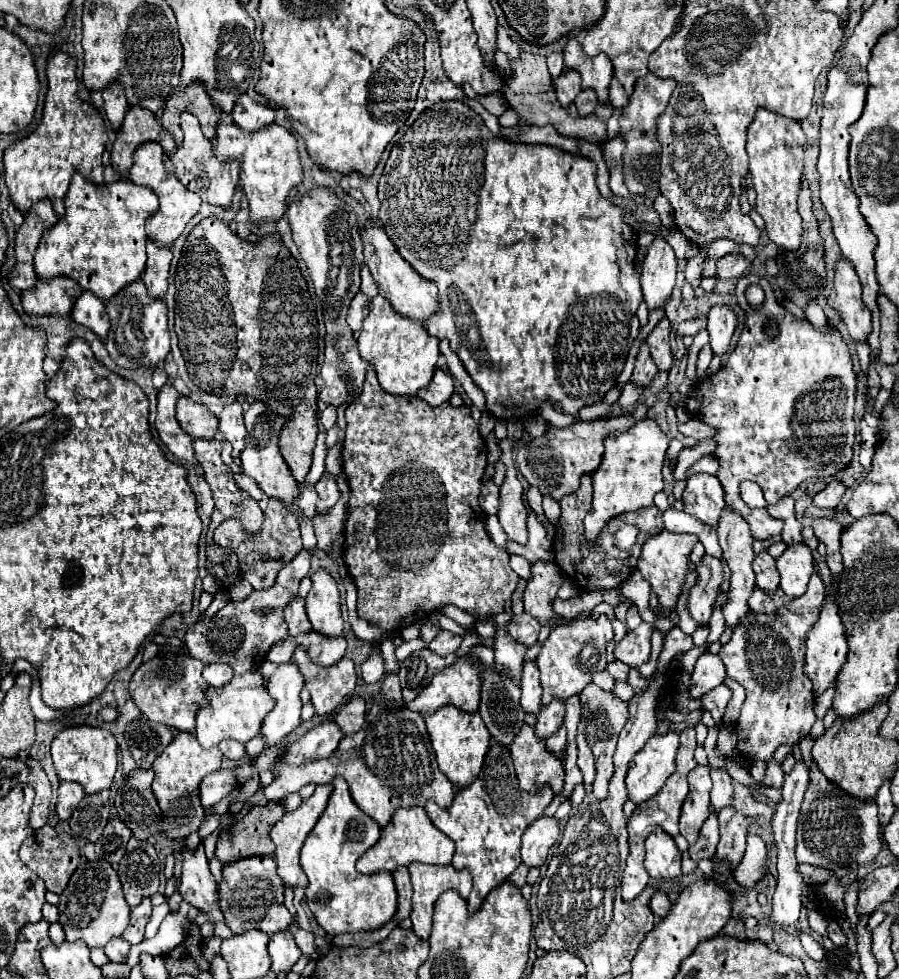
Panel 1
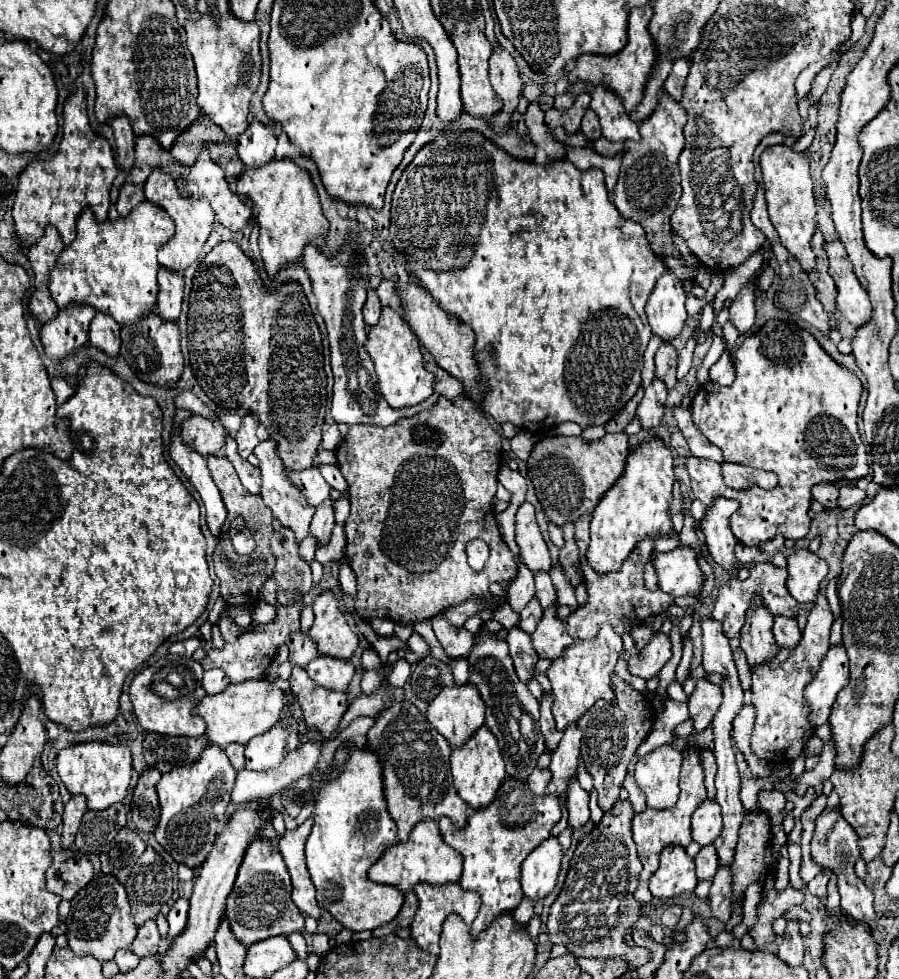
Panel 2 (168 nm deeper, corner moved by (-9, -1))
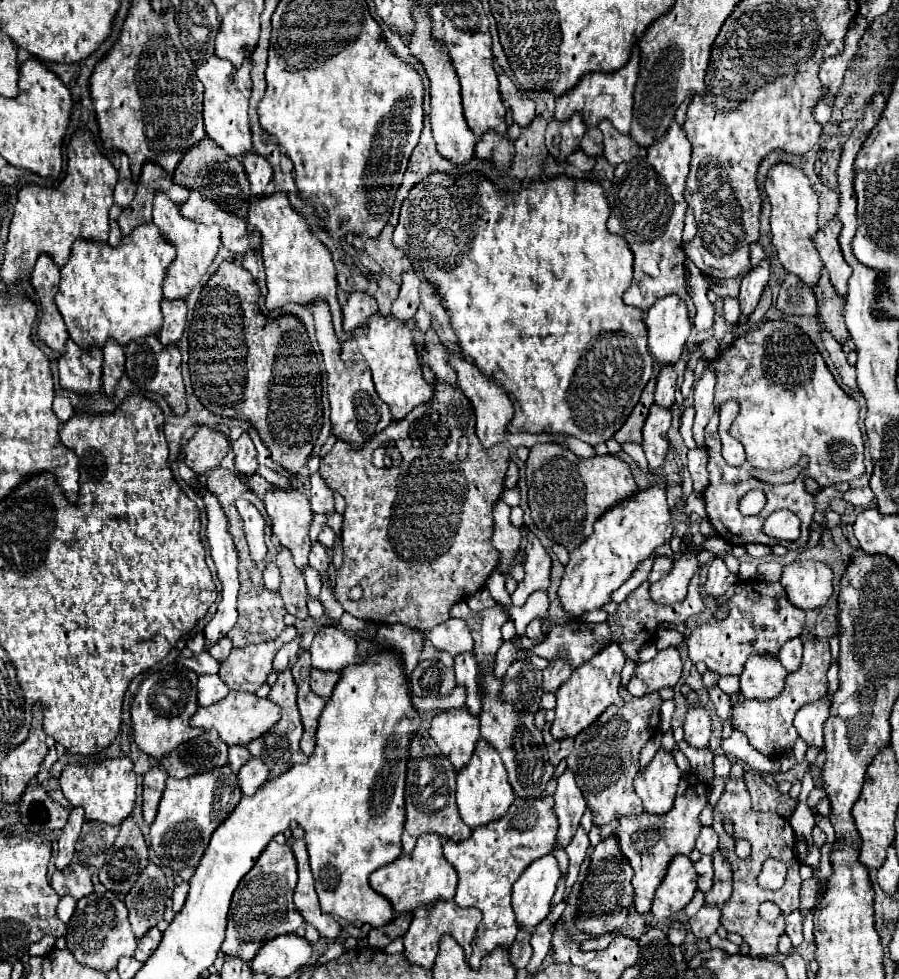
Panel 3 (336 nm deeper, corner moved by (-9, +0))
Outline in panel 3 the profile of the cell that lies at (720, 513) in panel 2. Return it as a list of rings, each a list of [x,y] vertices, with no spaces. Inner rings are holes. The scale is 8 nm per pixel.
[[[716,556],[710,566],[708,566],[708,580],[704,584],[704,592],[712,594],[712,596],[722,596],[730,586],[734,586],[738,580],[738,576],[734,572],[728,570],[726,562],[722,556]]]

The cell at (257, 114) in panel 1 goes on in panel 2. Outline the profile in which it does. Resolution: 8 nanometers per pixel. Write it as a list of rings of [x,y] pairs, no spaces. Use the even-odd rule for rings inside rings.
[[[252,121],[252,125],[236,137],[236,151],[246,167],[266,165],[266,161],[274,159],[274,149],[276,137],[272,135],[272,129],[258,121]]]

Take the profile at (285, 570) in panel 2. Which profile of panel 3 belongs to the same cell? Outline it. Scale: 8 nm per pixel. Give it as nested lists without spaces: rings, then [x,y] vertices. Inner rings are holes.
[[[282,548],[278,552],[276,564],[282,572],[280,594],[282,594],[282,600],[284,600],[284,608],[290,614],[294,614],[296,618],[304,620],[308,616],[308,608],[306,608],[308,592],[306,592],[306,584],[304,584],[304,574],[294,566],[294,560],[292,560],[292,556],[286,548]]]

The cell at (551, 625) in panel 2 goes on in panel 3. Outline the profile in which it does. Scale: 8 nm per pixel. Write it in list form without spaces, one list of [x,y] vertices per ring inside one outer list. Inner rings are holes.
[[[552,658],[548,660],[548,668],[542,670],[542,678],[544,678],[544,690],[548,692],[556,692],[558,684],[562,684],[562,680],[568,680],[572,666],[570,660],[566,658]]]

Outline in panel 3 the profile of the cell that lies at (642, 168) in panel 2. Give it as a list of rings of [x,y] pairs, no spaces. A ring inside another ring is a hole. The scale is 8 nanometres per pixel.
[[[672,120],[666,134],[648,146],[648,154],[644,158],[618,164],[612,178],[612,190],[608,192],[608,202],[612,208],[608,230],[626,238],[634,252],[634,280],[624,294],[624,302],[646,310],[666,294],[678,294],[682,300],[686,300],[688,312],[694,318],[696,306],[686,288],[686,256],[680,248],[684,214],[688,208],[684,200],[684,180],[690,166],[690,148],[692,144],[686,138],[684,128]]]

